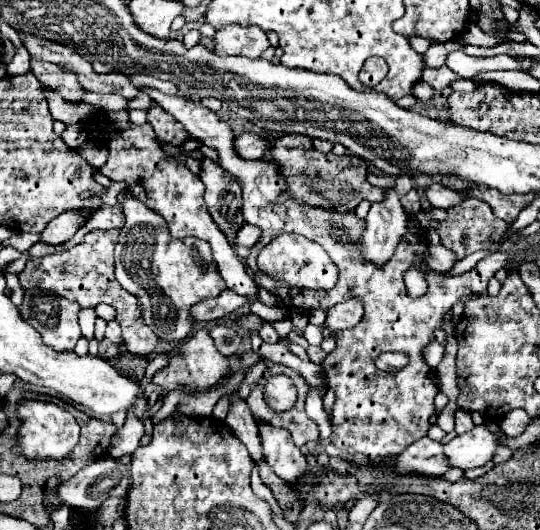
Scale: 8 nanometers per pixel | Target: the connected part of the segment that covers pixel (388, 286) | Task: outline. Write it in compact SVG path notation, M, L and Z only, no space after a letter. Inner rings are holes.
M145 90L145 92L155 102L159 102L161 108L165 108L175 120L179 120L191 136L201 140L205 146L213 148L217 152L217 156L219 156L219 166L225 172L229 172L241 184L241 190L243 190L243 208L241 208L243 218L249 224L255 224L257 228L261 228L261 238L259 238L257 244L267 244L267 240L271 240L271 236L277 236L279 232L303 234L305 238L311 238L313 242L319 242L319 246L325 248L329 258L335 262L335 266L339 268L337 286L327 290L323 294L323 298L295 298L295 290L287 290L285 294L287 294L287 306L289 308L295 308L295 310L301 310L301 312L311 312L311 310L319 308L319 310L327 312L327 310L331 310L335 304L339 304L343 300L361 300L363 310L365 310L361 322L357 326L353 326L353 328L335 332L337 346L335 346L333 352L327 354L327 358L321 364L323 366L325 384L327 384L329 390L335 392L335 406L333 406L333 418L331 418L333 432L331 432L331 438L329 438L331 444L341 448L341 450L345 450L345 452L349 452L349 454L363 454L365 458L375 460L377 456L385 458L389 454L399 454L399 452L403 452L403 448L407 448L407 444L413 444L415 440L425 436L427 428L429 428L429 418L435 412L433 398L439 392L437 384L431 378L431 368L427 366L427 362L423 358L425 346L435 340L435 330L443 328L445 312L451 310L451 306L457 304L461 296L467 296L471 292L485 292L489 278L499 268L505 268L505 264L511 262L511 254L493 252L491 256L479 260L473 270L463 272L459 276L449 276L449 274L443 274L443 272L435 272L435 270L429 270L427 264L423 262L425 252L427 252L425 232L421 232L413 222L407 222L407 230L401 236L401 240L399 240L399 244L397 244L397 248L395 248L395 252L393 252L389 262L385 262L383 266L377 266L377 264L373 264L369 260L363 260L363 248L361 248L359 240L361 240L361 236L365 232L365 220L361 220L355 212L337 212L335 208L309 206L309 204L299 202L297 198L287 198L285 202L275 202L283 194L283 190L287 186L287 180L279 172L279 164L275 164L275 160L243 160L235 150L235 132L233 132L233 128L229 126L227 120L221 120L213 110L209 110L209 108L205 108L205 106L193 102L193 100L187 100L183 96L167 96L167 94L161 94L157 90ZM409 268L419 268L421 272L425 272L427 292L423 296L419 296L419 298L411 298L407 294L403 276L405 276L405 272ZM381 352L403 352L409 358L409 364L405 368L393 372L393 374L381 372L375 366L375 360L377 360L377 356Z

